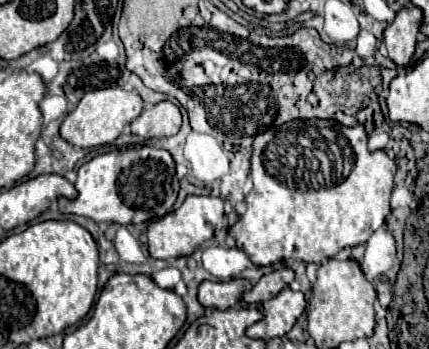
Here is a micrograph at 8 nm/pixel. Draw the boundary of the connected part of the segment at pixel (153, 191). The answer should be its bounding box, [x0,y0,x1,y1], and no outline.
[59,146,179,224]

